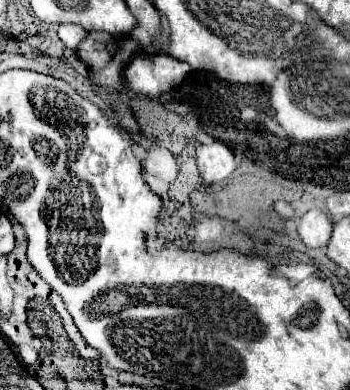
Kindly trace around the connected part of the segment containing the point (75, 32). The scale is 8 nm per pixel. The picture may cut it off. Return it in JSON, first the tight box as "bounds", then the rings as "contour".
{"bounds":[58,23,86,45],"contour":[[[62,23],[62,25],[58,27],[58,35],[60,35],[60,39],[62,39],[64,45],[76,45],[76,43],[80,43],[80,41],[84,39],[86,31],[84,31],[82,27],[78,27],[78,25]]]}

